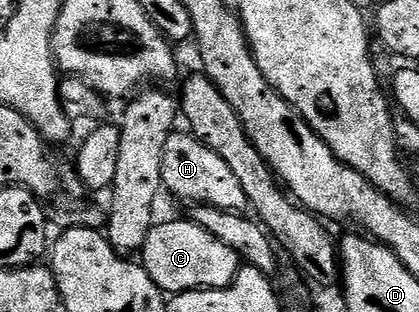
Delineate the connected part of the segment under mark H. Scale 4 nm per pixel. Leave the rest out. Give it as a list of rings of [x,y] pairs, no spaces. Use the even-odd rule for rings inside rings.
[[[173,131],[172,137],[166,142],[166,150],[162,152],[162,182],[164,188],[167,191],[172,191],[180,200],[192,200],[193,205],[209,204],[227,212],[240,212],[247,209],[249,203],[246,198],[246,190],[242,190],[238,178],[234,178],[234,170],[230,170],[230,166],[226,166],[226,162],[222,162],[222,158],[218,158],[218,154],[214,154],[214,150],[207,148],[197,136],[192,135],[191,131],[180,131]]]

